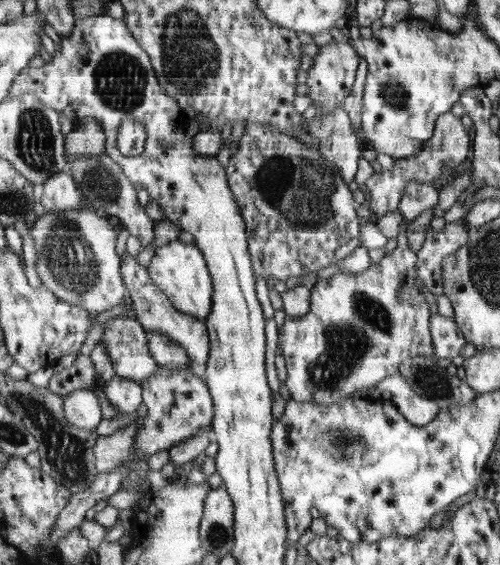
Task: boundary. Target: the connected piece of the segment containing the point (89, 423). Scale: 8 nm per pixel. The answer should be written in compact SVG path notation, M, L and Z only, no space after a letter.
M89 389L76 390L65 398L65 411L72 428L96 431L104 418L103 401Z

